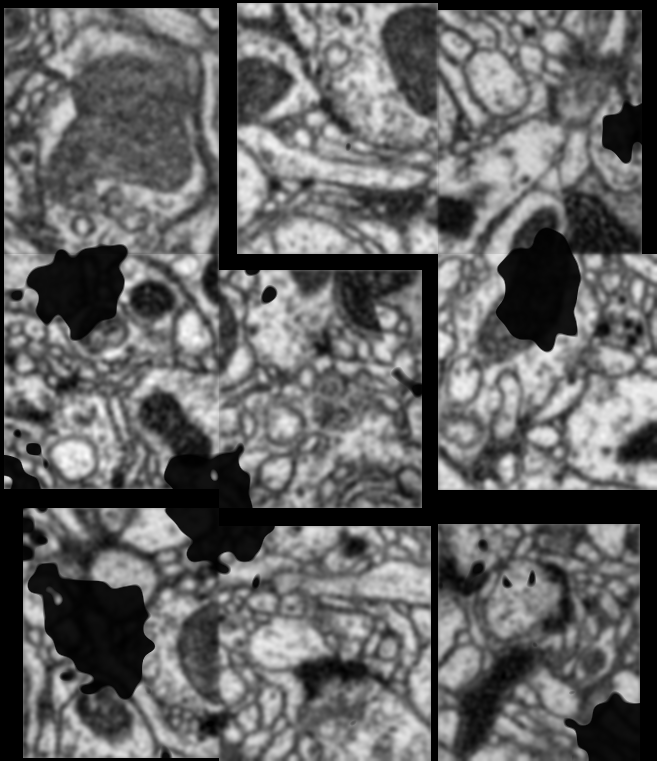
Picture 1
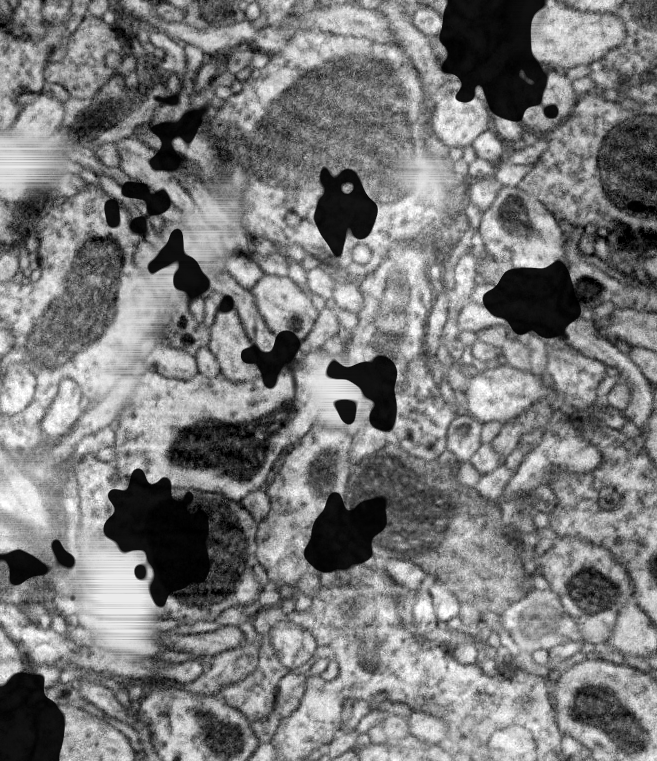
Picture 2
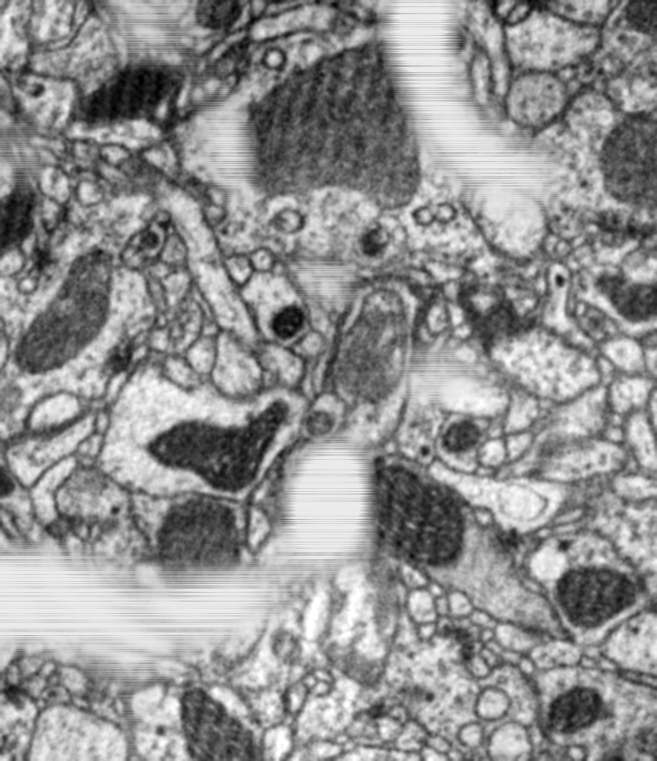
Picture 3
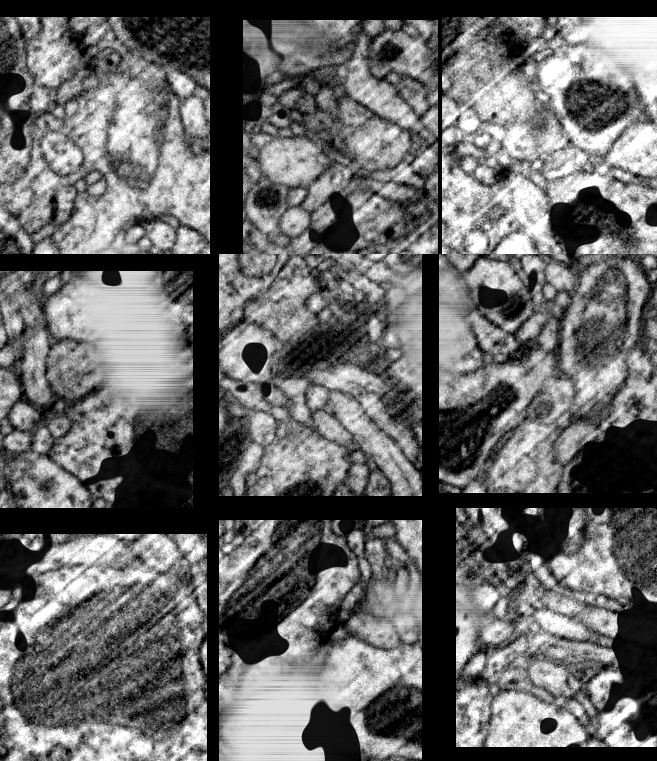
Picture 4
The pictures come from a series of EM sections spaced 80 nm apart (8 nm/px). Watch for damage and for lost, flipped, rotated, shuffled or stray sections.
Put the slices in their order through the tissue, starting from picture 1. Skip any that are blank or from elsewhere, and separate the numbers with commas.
1, 2, 4, 3

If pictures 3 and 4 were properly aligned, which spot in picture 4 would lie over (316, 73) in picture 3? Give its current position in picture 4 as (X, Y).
(85, 607)

